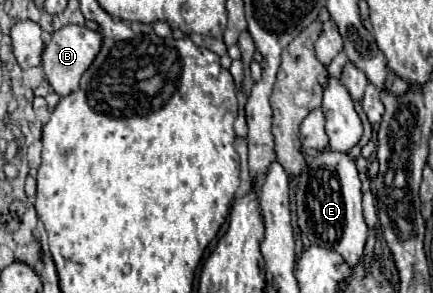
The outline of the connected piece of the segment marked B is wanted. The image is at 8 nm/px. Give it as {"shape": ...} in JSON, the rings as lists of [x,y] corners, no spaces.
{"shape":[[[67,25],[65,29],[57,31],[51,35],[49,45],[43,51],[43,69],[45,69],[45,79],[51,83],[53,91],[61,97],[73,93],[79,89],[79,79],[87,71],[87,67],[93,63],[101,49],[101,33],[91,31],[81,25]]]}

